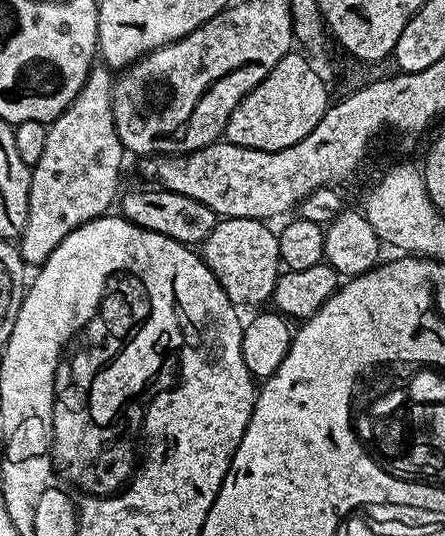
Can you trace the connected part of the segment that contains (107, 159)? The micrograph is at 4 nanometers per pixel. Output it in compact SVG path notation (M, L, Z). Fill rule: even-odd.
M101 62L95 63L80 94L49 125L48 146L44 146L40 162L32 166L28 222L20 237L20 251L27 265L42 265L72 230L111 211L110 203L114 195L115 200L119 195L118 175L124 157L112 114L113 97L111 69Z

